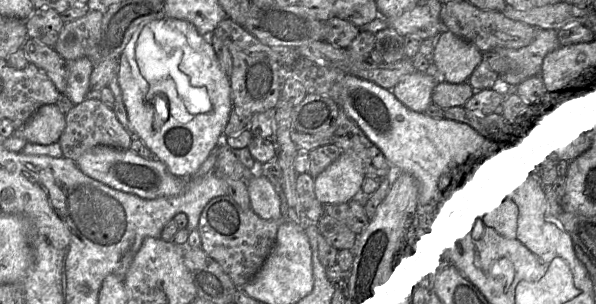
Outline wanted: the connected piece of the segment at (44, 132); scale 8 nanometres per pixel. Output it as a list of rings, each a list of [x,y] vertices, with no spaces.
[[[56,104],[41,106],[21,127],[26,141],[49,145],[59,141],[65,128],[65,116]]]

